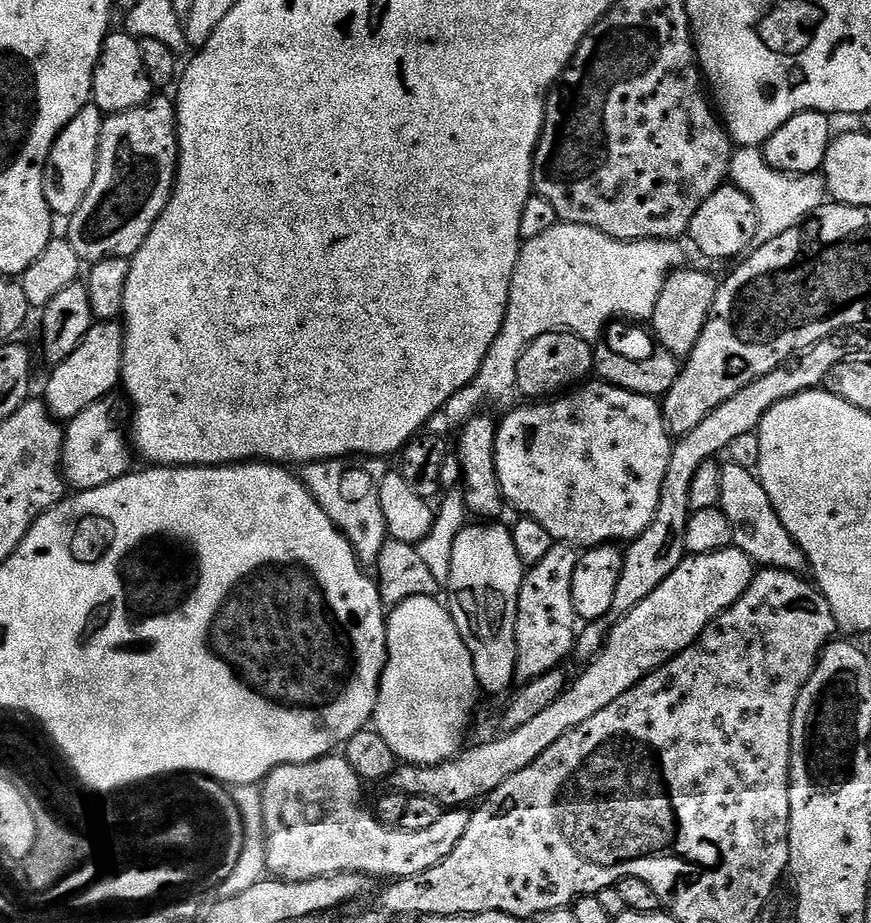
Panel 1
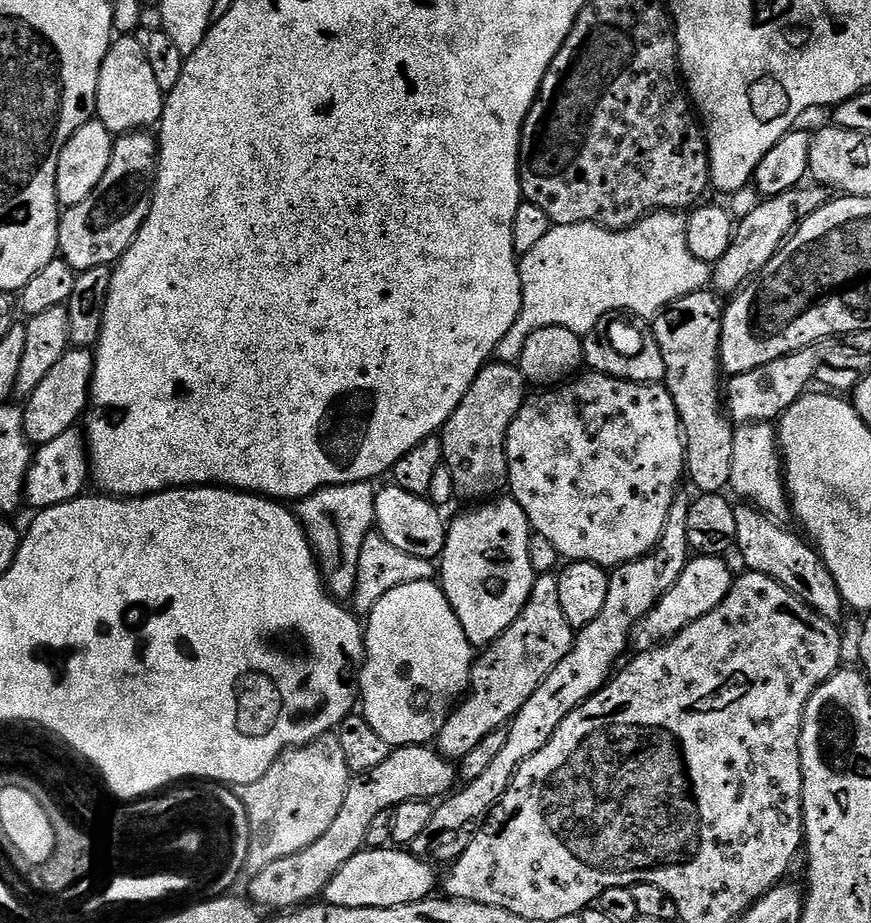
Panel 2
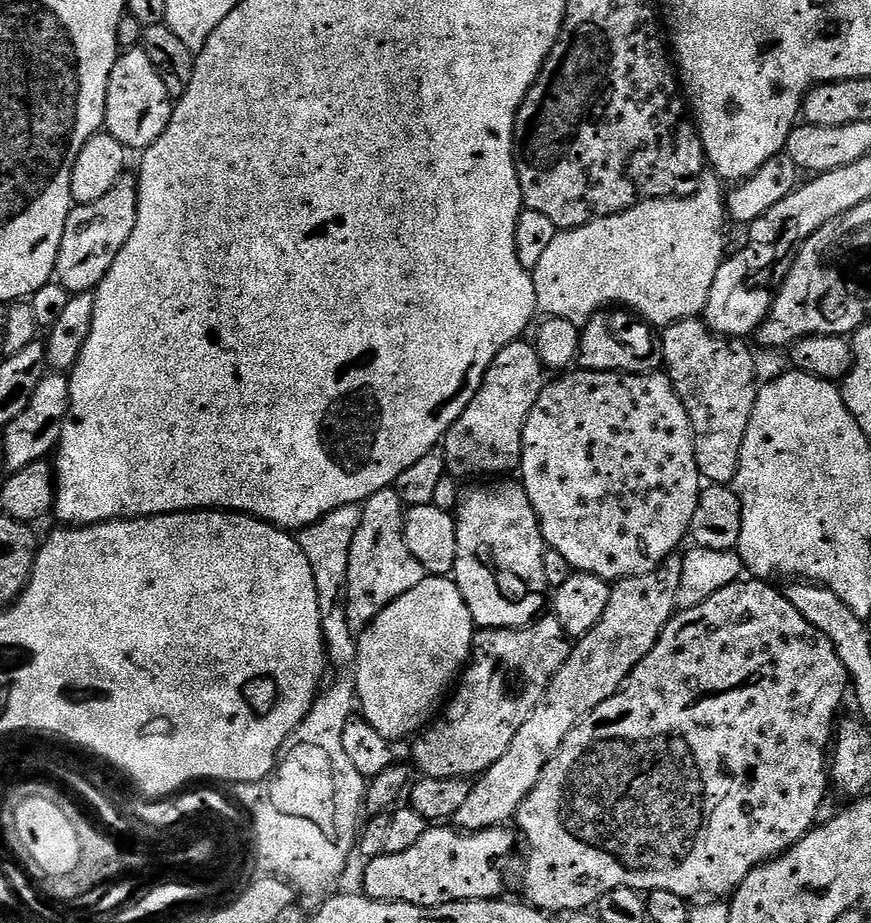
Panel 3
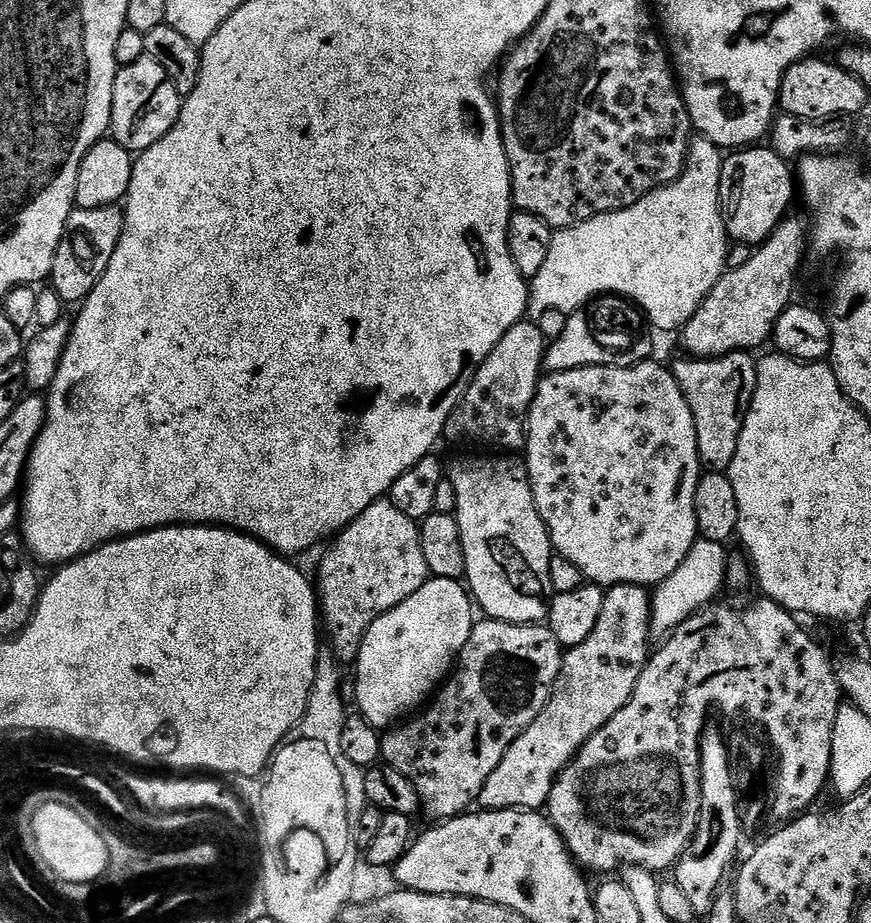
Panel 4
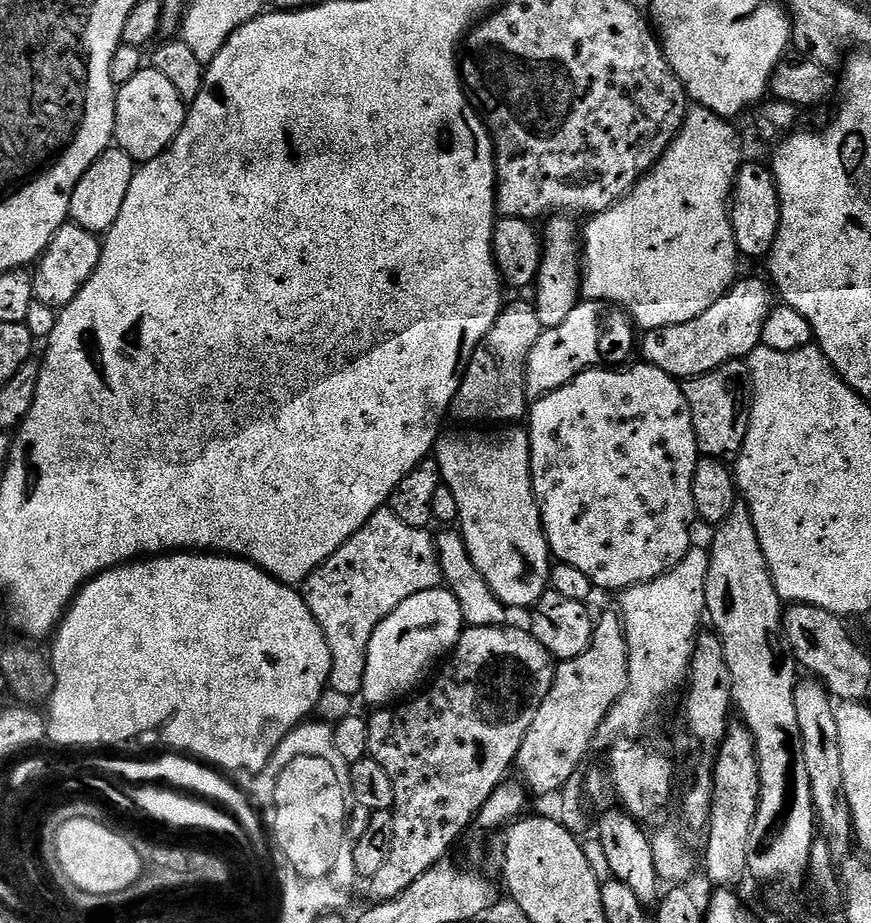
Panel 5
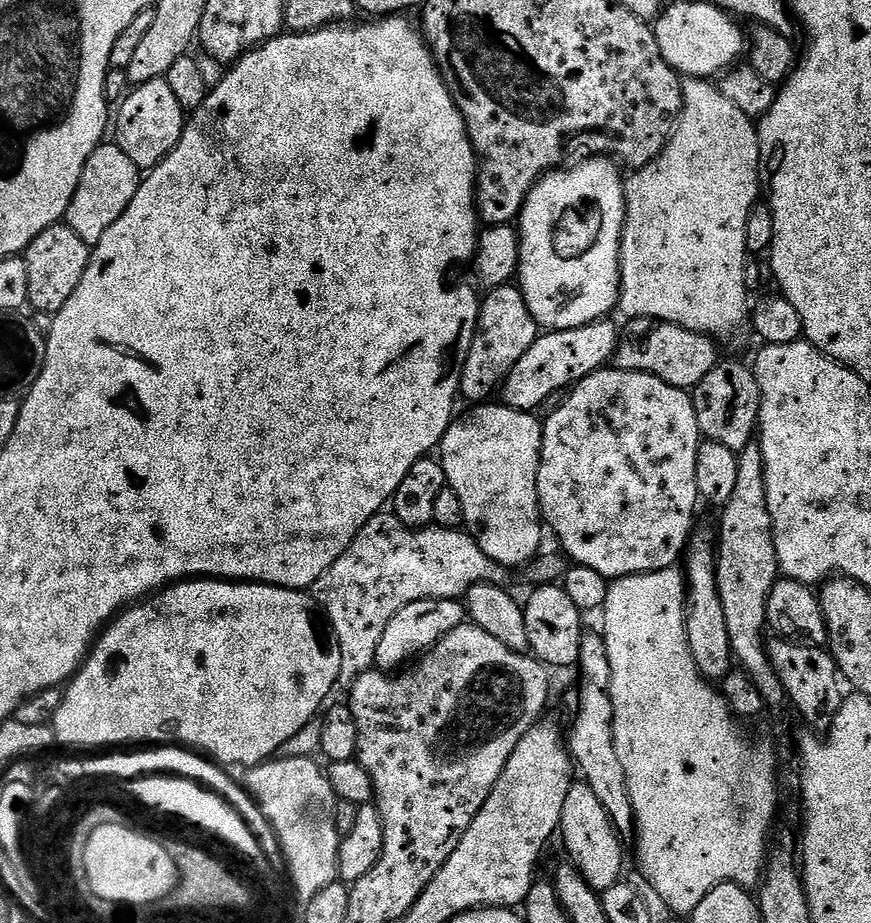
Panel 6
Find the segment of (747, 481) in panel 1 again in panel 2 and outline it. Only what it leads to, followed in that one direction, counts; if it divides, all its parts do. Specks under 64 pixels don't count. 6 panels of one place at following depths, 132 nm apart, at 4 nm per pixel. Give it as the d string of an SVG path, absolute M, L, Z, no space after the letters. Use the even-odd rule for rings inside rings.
M740 506L734 514L734 526L736 527L735 551L740 551L744 559L744 568L749 572L766 574L774 578L790 594L794 594L806 606L810 606L822 618L836 622L839 616L846 612L846 605L834 578L828 567L820 558L820 553L807 539L795 536L784 528L779 528L775 519L769 518L755 506Z

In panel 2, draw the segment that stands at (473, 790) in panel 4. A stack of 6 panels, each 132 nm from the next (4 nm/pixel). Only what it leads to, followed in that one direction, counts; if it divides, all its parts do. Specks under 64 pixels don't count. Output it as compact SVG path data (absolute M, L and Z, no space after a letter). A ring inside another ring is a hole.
M552 574L535 577L532 593L518 618L484 652L475 657L470 691L463 702L457 703L442 726L434 744L441 756L459 762L492 731L505 727L526 706L530 694L570 654L574 630L562 614L558 602L558 579Z

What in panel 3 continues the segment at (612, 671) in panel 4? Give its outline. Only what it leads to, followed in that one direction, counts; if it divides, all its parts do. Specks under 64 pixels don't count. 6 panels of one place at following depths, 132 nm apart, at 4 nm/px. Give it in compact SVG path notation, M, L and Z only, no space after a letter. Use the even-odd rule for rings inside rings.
M673 553L656 567L650 575L631 576L625 580L617 581L612 587L610 602L607 603L606 610L594 626L585 636L579 637L575 641L574 647L569 651L566 662L554 674L546 694L538 702L538 706L522 722L522 730L514 734L514 742L510 742L510 750L494 762L484 773L472 784L469 798L463 803L462 808L456 812L455 823L465 832L481 832L483 828L499 828L509 823L508 819L515 817L520 811L522 802L534 790L546 762L562 746L566 734L574 730L574 726L583 716L593 712L602 702L606 702L614 693L620 691L628 682L628 676L650 654L650 650L658 642L662 630L672 619L676 608L676 594L678 585L682 578L683 557L679 553Z

